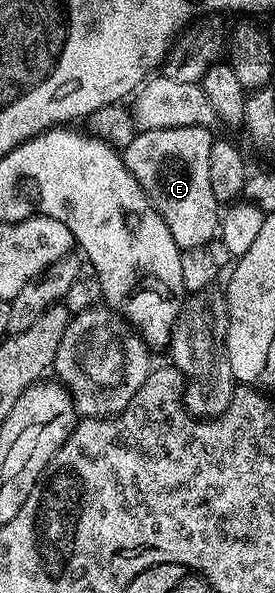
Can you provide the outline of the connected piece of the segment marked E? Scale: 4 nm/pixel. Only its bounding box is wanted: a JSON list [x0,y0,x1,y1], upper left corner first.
[121,126,221,250]

